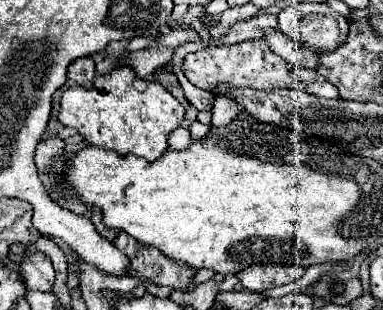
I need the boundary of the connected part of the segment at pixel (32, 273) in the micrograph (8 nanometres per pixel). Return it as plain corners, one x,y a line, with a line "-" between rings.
38,250
34,254
28,254
20,264
20,274
26,280
28,290
40,290
40,292
52,290
54,268
46,254
42,254

